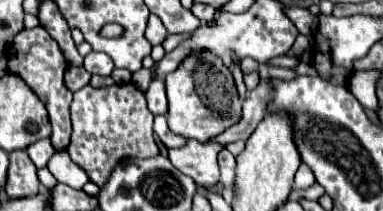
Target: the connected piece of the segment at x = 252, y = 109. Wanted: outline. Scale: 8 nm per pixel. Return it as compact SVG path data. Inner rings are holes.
M265 78L253 92L249 92L249 96L243 102L241 120L233 124L229 130L225 130L223 134L219 134L215 140L221 144L229 144L235 140L247 140L251 132L257 128L257 124L263 120L263 116L267 114L267 104L269 104L267 98L271 98L269 78Z

